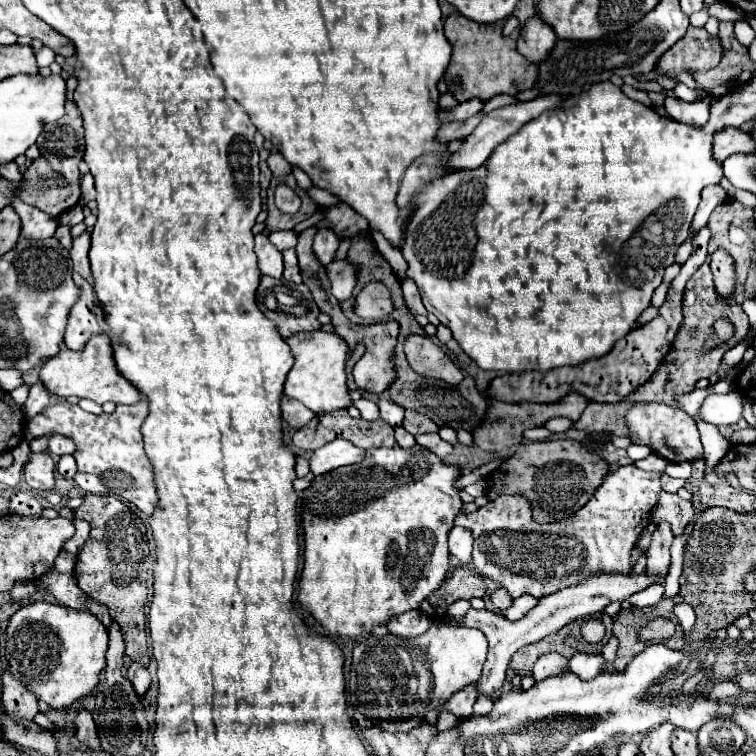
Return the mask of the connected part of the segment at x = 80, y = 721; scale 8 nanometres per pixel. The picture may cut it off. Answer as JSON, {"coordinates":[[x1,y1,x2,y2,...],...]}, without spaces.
{"coordinates":[[79,709,77,711,77,715,75,715,75,729,77,729,77,739,81,741,81,745,85,745,91,751,101,749,95,721,93,721,93,717,91,717,91,713,87,709]]}

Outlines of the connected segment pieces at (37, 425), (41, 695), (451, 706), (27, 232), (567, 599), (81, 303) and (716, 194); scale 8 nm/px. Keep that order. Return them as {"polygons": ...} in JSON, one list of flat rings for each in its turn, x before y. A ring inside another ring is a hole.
{"polygons":[[[141,399,135,405,117,405,117,409,107,415,93,415,83,411,79,405,71,405,69,401,55,403,29,419,29,432,21,442,30,442,45,433,65,435,75,441,73,457,77,461,77,473,73,481,87,493,93,495,117,495,125,501,131,501,143,513,151,515,157,507,155,481,151,473,151,463,143,451,141,441,141,423,147,417,147,401]],[[37,601,21,607,9,619,5,661,11,675,37,699,45,701,53,709,63,709,71,707,95,689,101,671,105,669,107,643,107,627,95,615]],[[471,685,471,687,465,687,463,691,451,695,447,699,447,703,443,703,437,711,449,711,459,721,463,721,469,715,473,715,473,703,475,703,475,699,477,699,477,691,475,691,475,685]],[[19,197,13,199,11,207,19,213,19,217,23,221,21,237,27,237,27,239,49,239,49,237,55,235,55,231,59,227,57,217,49,217,41,209,25,205]],[[599,573,599,575,593,575,589,579,583,579,579,585,573,585,573,587,567,587,563,591,557,591,557,593,551,593,551,595,545,595,535,609,531,609,525,617,521,617,519,621,509,621,505,619,503,615,497,615,497,613,491,613,491,611,477,611,477,609,469,609,465,617,459,619,459,625,463,627,475,627,475,629,481,629,489,641,489,651,487,651,487,661,483,665,483,675,477,683,477,691,479,693,485,693,485,695,493,695,501,689,503,681,505,681,505,671,507,671,507,665,513,657,513,653,525,645,531,645,531,643,537,643,541,639,545,639,547,635,553,635,557,633,561,627,565,627,567,623,575,621,575,619,585,619,587,615,593,615,593,613,601,613,611,601,623,601,623,599,629,599,633,593,637,591,643,591,645,587,649,585,655,585,655,583,661,583,661,577,659,575,651,575,651,573,641,573,641,575,635,575,635,573,621,573,621,575,611,575,611,573]],[[73,275,73,281,81,289,81,297,71,307,69,323,65,331,65,345,73,351,79,351,83,349,83,345,91,335,99,333,99,321,97,321,97,315,93,313,97,303,93,295,93,287,81,275]],[[721,185,703,187,703,191,701,191,701,203,699,203,699,209,697,209,697,213,695,213,695,217,693,217,693,223,691,223,693,235,695,235,695,231,697,231,699,227,703,227,703,223,709,221,711,211,713,211,719,203,723,203,725,199,727,199,727,193,723,191]]]}

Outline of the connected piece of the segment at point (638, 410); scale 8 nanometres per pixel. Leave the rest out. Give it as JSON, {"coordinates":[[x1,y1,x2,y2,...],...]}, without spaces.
{"coordinates":[[637,403,625,413,625,425,629,429,629,439,635,445,647,445,653,453,657,453,661,447,671,449,673,453,681,455,681,461,691,461,701,453,701,441,695,421,673,407,667,407,663,403]]}

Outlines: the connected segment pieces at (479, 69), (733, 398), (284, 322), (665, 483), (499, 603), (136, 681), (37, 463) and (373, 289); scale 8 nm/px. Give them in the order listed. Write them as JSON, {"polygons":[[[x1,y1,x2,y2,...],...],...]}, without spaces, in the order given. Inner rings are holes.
{"polygons":[[[453,13,445,19,445,37,453,47,449,67,443,73,443,79,449,87,449,93,457,97,459,103,469,101,473,97,477,99,491,99,493,95,517,95,521,91,533,89,537,79,537,67,529,63,523,55,517,53,515,41,519,37,519,29,513,31,513,35,503,37,503,25,483,25,475,23,471,19,463,19,463,15]],[[711,393,705,397,697,417,705,423,713,423,721,427,721,425,735,425,743,417,741,411,743,411,743,403,739,393,727,393,727,395]],[[263,277,261,285,257,289,257,307,263,311,265,317,277,323,279,333,287,339,293,333,309,333,321,329,321,323,317,321,319,309,311,297,311,291,307,285,297,285,297,283,283,283,283,279,273,279,273,277]],[[661,475,661,489,663,489,663,491,675,493,675,491,679,491,683,485,685,485,683,479,673,479,673,477,667,477,667,475]],[[497,589,497,591,493,591,490,594,490,599,493,600,494,606,500,611,505,611,509,605,511,605,511,597,507,595,507,591,503,591,503,589]],[[131,663,131,665,129,665,129,669,127,669,127,679,131,681,131,685,133,685,133,689,135,689,135,693,137,693,139,697,143,697,143,695,147,693,149,685,151,685,151,675,149,675,149,671,147,671,145,667,139,667,137,663]],[[47,451,35,455,31,453,29,463,23,469,23,477,25,483,35,489,35,491,51,491,55,487,55,479,53,479,53,459,47,455]],[[369,283,357,295,353,309,355,309,355,315,363,319,371,319,371,321,385,319,393,309,391,293,383,283]]]}

